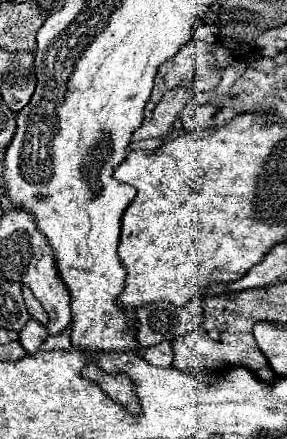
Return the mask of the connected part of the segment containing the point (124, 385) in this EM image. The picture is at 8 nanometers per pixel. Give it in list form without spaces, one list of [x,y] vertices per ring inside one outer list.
[[[86,366],[86,368],[82,370],[82,374],[84,374],[86,378],[90,378],[90,380],[100,382],[102,390],[104,390],[110,398],[114,398],[116,402],[124,404],[130,412],[134,412],[134,414],[140,412],[140,406],[138,406],[138,402],[136,402],[136,394],[132,394],[132,382],[130,382],[126,376],[108,376],[108,374],[100,372],[96,366]]]

